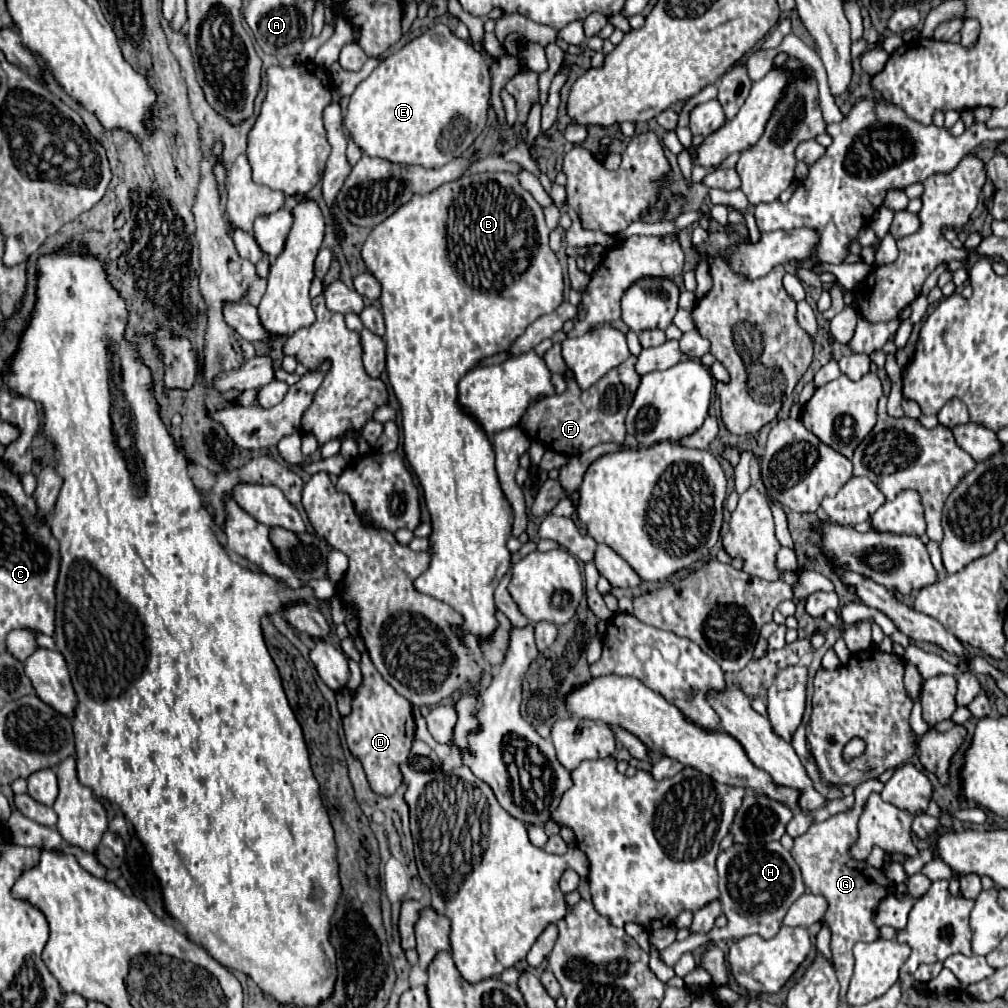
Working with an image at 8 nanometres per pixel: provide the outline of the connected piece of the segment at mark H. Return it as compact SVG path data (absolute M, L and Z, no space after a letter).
M772 841L762 849L752 849L750 845L734 843L730 849L720 851L716 859L718 875L720 875L720 903L728 925L724 929L716 929L706 937L690 935L684 941L674 941L670 947L660 951L660 959L674 967L676 961L684 953L696 951L696 947L704 945L706 941L720 941L720 939L742 939L746 935L760 935L762 939L770 939L778 933L782 917L786 909L804 893L804 883L796 861L792 859L790 851L786 851L780 841Z

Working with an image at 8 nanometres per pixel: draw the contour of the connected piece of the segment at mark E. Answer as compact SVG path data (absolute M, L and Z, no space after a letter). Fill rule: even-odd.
M442 23L388 55L350 95L344 111L344 131L368 157L380 157L400 165L420 165L426 169L442 167L468 151L482 133L488 115L490 71L484 55L464 39L450 33Z

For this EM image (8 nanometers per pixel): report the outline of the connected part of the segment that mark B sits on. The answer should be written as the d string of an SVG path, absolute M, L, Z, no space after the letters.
M480 173L480 175L462 177L458 181L450 181L450 183L438 187L436 191L432 191L424 197L422 195L412 197L406 205L402 205L402 209L398 209L386 221L382 221L382 225L374 227L372 233L368 235L364 247L362 247L362 259L364 259L366 267L382 283L380 303L384 305L384 321L386 321L386 369L388 369L390 385L392 385L392 389L394 389L394 393L400 401L400 409L402 409L404 451L406 451L406 457L408 457L408 461L410 461L410 465L412 465L414 473L418 475L418 481L424 489L426 507L432 515L432 527L434 527L432 537L430 537L432 553L434 553L432 563L430 563L428 571L422 573L414 581L414 587L420 593L432 595L434 599L444 601L450 607L454 607L456 611L460 611L462 617L464 617L464 629L468 629L476 637L490 637L490 633L498 625L498 621L494 617L496 607L494 607L492 595L494 595L494 589L498 587L498 581L510 569L510 551L506 549L506 541L510 537L512 513L510 513L510 505L508 505L508 501L506 501L506 497L504 497L504 493L498 485L498 477L496 477L496 469L494 469L492 443L490 443L488 435L482 431L482 427L458 407L456 387L458 387L458 381L466 375L466 371L470 371L480 359L490 357L494 353L506 351L510 347L510 343L516 337L520 337L530 323L536 321L536 317L552 313L562 303L562 291L564 291L562 267L560 267L558 257L554 255L554 251L548 247L548 233L550 233L550 229L544 223L542 207L538 205L538 201L534 203L534 197L526 189L520 187L518 179L512 173Z

